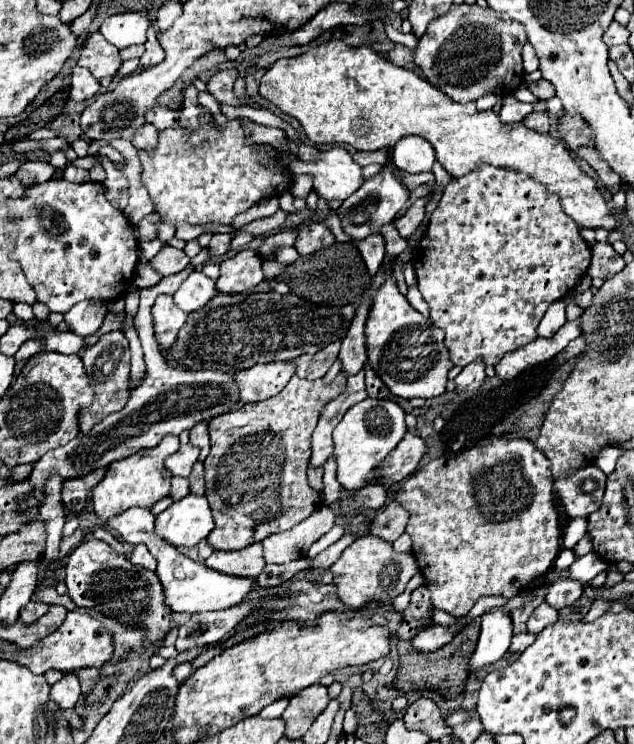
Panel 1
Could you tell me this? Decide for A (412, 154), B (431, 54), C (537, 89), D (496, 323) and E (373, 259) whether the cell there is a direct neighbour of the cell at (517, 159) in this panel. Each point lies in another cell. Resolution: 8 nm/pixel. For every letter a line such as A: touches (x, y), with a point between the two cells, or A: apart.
A: touches (422, 138)
B: touches (444, 92)
C: apart
D: touches (531, 179)
E: apart

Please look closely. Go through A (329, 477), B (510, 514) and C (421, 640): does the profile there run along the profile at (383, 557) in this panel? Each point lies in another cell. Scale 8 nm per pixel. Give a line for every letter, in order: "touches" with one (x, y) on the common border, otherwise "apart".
A: apart
B: touches (416, 561)
C: apart

